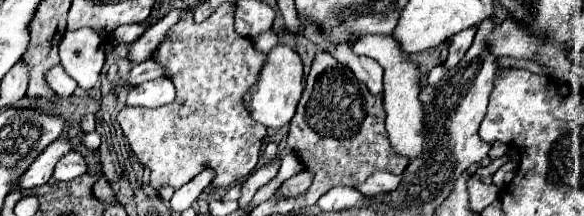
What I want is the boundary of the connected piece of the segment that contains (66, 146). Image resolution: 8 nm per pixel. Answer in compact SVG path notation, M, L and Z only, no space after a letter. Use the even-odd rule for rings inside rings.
M66 136L54 140L32 164L30 168L26 170L26 174L20 178L18 182L18 190L28 190L28 188L34 188L34 186L42 186L46 182L50 182L52 178L52 170L54 170L54 164L66 154L72 150L72 144Z

